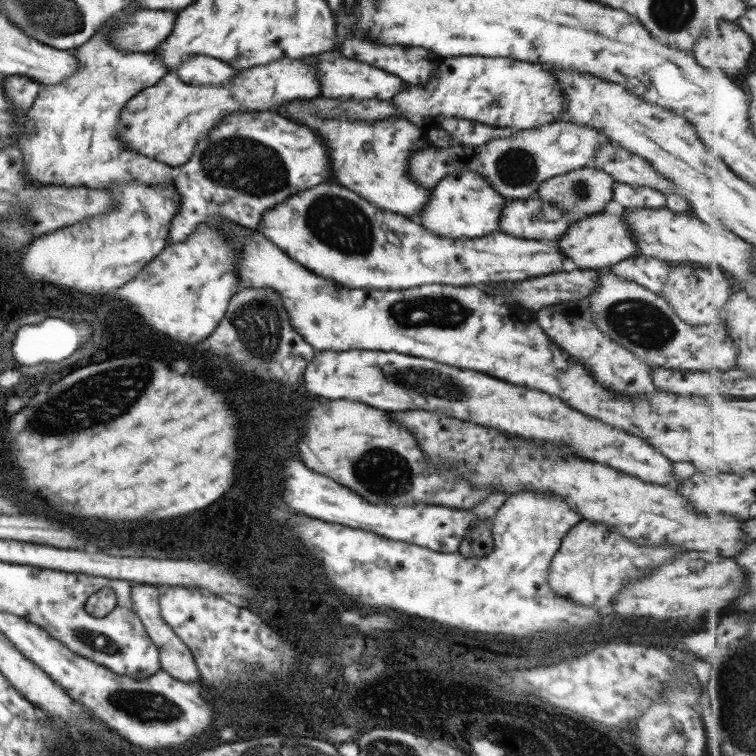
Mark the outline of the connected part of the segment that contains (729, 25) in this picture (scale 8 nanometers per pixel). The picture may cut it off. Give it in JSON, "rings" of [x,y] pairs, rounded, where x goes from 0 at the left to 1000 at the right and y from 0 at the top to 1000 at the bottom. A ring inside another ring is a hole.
{"rings":[[[959,28],[952,38],[948,32],[927,41],[915,61],[914,70],[927,89],[959,93],[962,99],[978,98],[993,85],[993,74],[999,66],[997,52],[976,29]]]}

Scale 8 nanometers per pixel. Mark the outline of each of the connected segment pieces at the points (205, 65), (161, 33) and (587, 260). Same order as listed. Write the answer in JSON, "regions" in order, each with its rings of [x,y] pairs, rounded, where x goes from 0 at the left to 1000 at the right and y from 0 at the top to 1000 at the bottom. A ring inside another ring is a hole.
{"regions":[[[[253,73],[239,79],[231,98],[250,112],[298,114],[313,98],[306,87],[284,77]]],[[[181,13],[167,22],[167,34],[147,42],[143,56],[155,66],[198,70],[224,48],[233,21],[229,15]]],[[[787,283],[774,291],[766,291],[750,302],[750,307],[739,315],[742,336],[753,341],[763,354],[776,357],[798,357],[820,344],[839,339],[841,323],[837,323],[835,310],[821,294],[821,286],[806,286],[806,283]]]]}

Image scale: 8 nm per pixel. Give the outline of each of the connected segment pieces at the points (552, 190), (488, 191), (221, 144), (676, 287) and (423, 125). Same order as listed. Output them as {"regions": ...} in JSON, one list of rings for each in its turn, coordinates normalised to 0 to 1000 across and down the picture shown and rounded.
{"regions":[[[[775,217],[751,229],[721,237],[714,241],[705,258],[726,270],[733,270],[735,275],[741,275],[745,280],[761,283],[766,288],[766,280],[787,283],[787,280],[798,278],[798,272],[808,265],[810,243],[810,235],[806,230],[800,230],[796,225]]],[[[601,225],[589,235],[581,238],[581,243],[573,249],[567,259],[567,270],[561,270],[562,278],[556,280],[554,296],[567,304],[570,310],[589,312],[589,315],[634,315],[652,304],[657,304],[660,284],[664,272],[673,266],[657,257],[647,242],[630,228]]],[[[366,147],[306,149],[286,165],[276,172],[276,179],[258,189],[247,214],[230,222],[228,241],[238,261],[233,284],[222,299],[224,321],[242,320],[261,296],[282,284],[339,304],[349,278],[417,243],[440,241],[434,201],[419,173],[382,160]]],[[[906,349],[893,352],[884,360],[880,374],[874,378],[872,390],[880,399],[893,410],[898,423],[909,429],[940,429],[940,426],[954,426],[954,410],[964,399],[971,384],[967,384],[967,373],[956,360],[940,360],[940,356],[917,357],[906,354]]],[[[589,75],[566,107],[556,112],[536,112],[534,118],[530,118],[515,134],[538,160],[548,164],[553,173],[581,171],[585,156],[612,156],[638,161],[647,168],[692,173],[729,163],[746,147],[746,124],[741,120],[741,114],[735,110],[730,94],[710,85],[684,82],[663,75]]]]}

